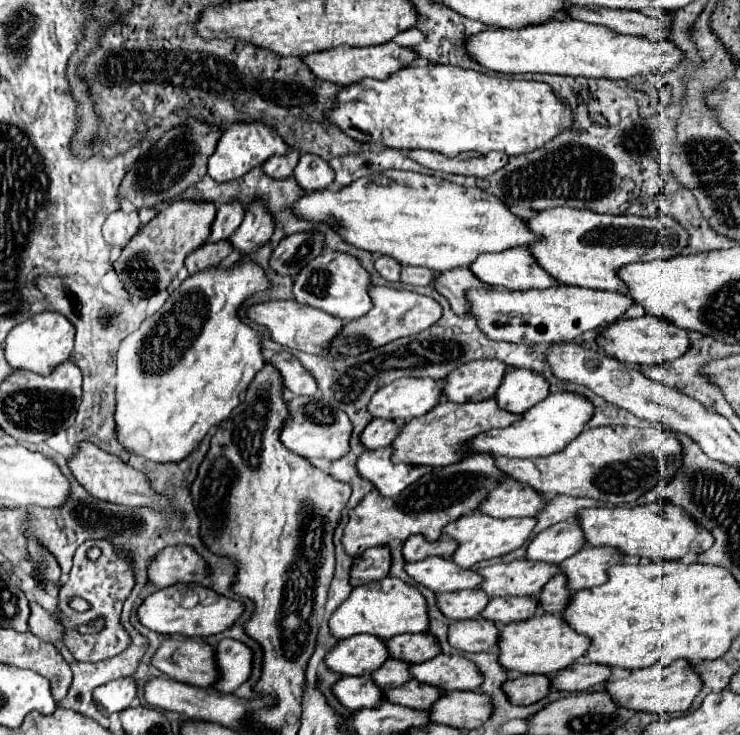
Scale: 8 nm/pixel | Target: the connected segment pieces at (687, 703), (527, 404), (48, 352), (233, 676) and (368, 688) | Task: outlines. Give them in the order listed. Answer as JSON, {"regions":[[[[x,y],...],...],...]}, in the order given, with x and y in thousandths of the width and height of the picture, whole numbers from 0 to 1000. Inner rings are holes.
{"regions":[[[[918,897],[901,907],[893,907],[891,902],[872,907],[872,910],[858,910],[850,921],[823,927],[818,932],[818,940],[826,943],[831,956],[839,956],[847,965],[855,967],[874,967],[874,970],[912,970],[912,967],[931,967],[936,959],[942,943],[947,940],[950,927],[945,916],[934,907],[931,899]]],[[[693,499],[682,507],[680,524],[674,527],[669,543],[674,554],[680,554],[682,559],[707,565],[720,551],[739,543],[739,537],[742,537],[742,518],[731,507],[726,510],[726,505]]],[[[58,423],[42,434],[20,442],[7,461],[7,488],[18,502],[36,502],[53,510],[64,510],[77,497],[93,488],[101,469],[101,445],[96,437],[77,423]]],[[[301,869],[293,878],[296,907],[301,907],[301,929],[296,929],[296,940],[318,940],[339,921],[342,910],[342,886],[318,869]]],[[[461,921],[450,935],[455,951],[474,967],[504,965],[520,951],[520,940],[507,932],[504,924]]]]}

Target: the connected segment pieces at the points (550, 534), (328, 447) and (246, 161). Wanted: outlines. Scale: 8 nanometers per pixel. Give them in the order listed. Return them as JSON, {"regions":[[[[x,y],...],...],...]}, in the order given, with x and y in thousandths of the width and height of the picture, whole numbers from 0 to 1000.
{"regions":[[[[780,706],[758,709],[731,722],[726,731],[720,731],[709,758],[718,763],[758,766],[761,761],[785,750],[788,741],[791,741],[791,728],[785,712],[780,712]]],[[[404,540],[404,543],[391,546],[391,559],[393,559],[393,570],[385,576],[380,586],[380,600],[388,611],[415,624],[434,622],[445,627],[461,624],[472,616],[474,611],[472,597],[474,597],[477,578],[464,559],[447,554],[439,546],[431,546],[431,543],[423,546],[423,540]]],[[[318,165],[296,189],[291,208],[282,216],[282,238],[291,246],[312,246],[323,238],[331,238],[339,227],[355,224],[366,211],[372,208],[388,208],[391,200],[382,192],[382,186],[372,178],[372,173],[364,173],[353,165]]]]}

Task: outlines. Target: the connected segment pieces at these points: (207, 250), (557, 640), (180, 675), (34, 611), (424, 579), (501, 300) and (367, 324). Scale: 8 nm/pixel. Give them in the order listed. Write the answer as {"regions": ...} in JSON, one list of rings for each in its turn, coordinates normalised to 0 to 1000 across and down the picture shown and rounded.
{"regions":[[[[307,325],[293,331],[274,331],[258,347],[253,347],[250,363],[255,366],[255,374],[261,374],[266,369],[274,369],[282,361],[296,361],[296,355],[304,352],[312,341],[315,341],[315,333]]],[[[742,834],[723,837],[712,845],[688,848],[674,861],[674,902],[688,913],[701,913],[709,918],[731,916],[731,918],[747,918],[764,907],[769,907],[774,899],[788,894],[799,878],[799,869],[774,859],[761,839],[750,839]]],[[[231,867],[215,880],[207,905],[242,929],[261,935],[288,935],[296,924],[291,880],[258,867]]],[[[42,820],[39,856],[42,856],[42,861],[47,861],[55,869],[69,872],[69,875],[85,872],[85,867],[88,867],[88,853],[80,845],[74,845],[74,839],[50,820]]],[[[582,758],[564,766],[550,766],[550,780],[569,796],[580,799],[588,807],[609,807],[623,804],[628,799],[618,796],[639,796],[645,799],[653,785],[639,774],[623,774],[615,763],[599,758]]],[[[745,390],[739,396],[685,396],[685,393],[642,393],[631,399],[636,407],[636,429],[645,434],[655,456],[669,464],[693,467],[753,467],[769,464],[791,450],[823,445],[842,434],[858,410],[850,401],[828,396],[804,396],[788,390]]],[[[501,390],[499,401],[504,410],[504,420],[496,429],[491,429],[488,434],[472,437],[466,442],[464,453],[447,469],[450,483],[455,483],[455,480],[458,483],[485,483],[496,475],[515,472],[531,461],[550,459],[555,453],[566,453],[566,450],[582,445],[599,429],[599,420],[588,407],[582,407],[577,401],[558,399],[558,396],[531,393],[531,390]]]]}

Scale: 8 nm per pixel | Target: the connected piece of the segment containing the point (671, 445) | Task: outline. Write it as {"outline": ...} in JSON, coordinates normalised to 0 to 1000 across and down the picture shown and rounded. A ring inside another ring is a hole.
{"outline":[[[818,578],[804,584],[791,584],[780,597],[774,597],[761,614],[745,622],[723,624],[691,624],[669,622],[674,638],[685,646],[712,657],[734,673],[774,673],[799,676],[815,684],[842,687],[858,684],[866,673],[880,668],[885,660],[901,660],[912,652],[918,635],[923,633],[923,605],[912,586],[877,581],[845,581],[845,578]]]}

